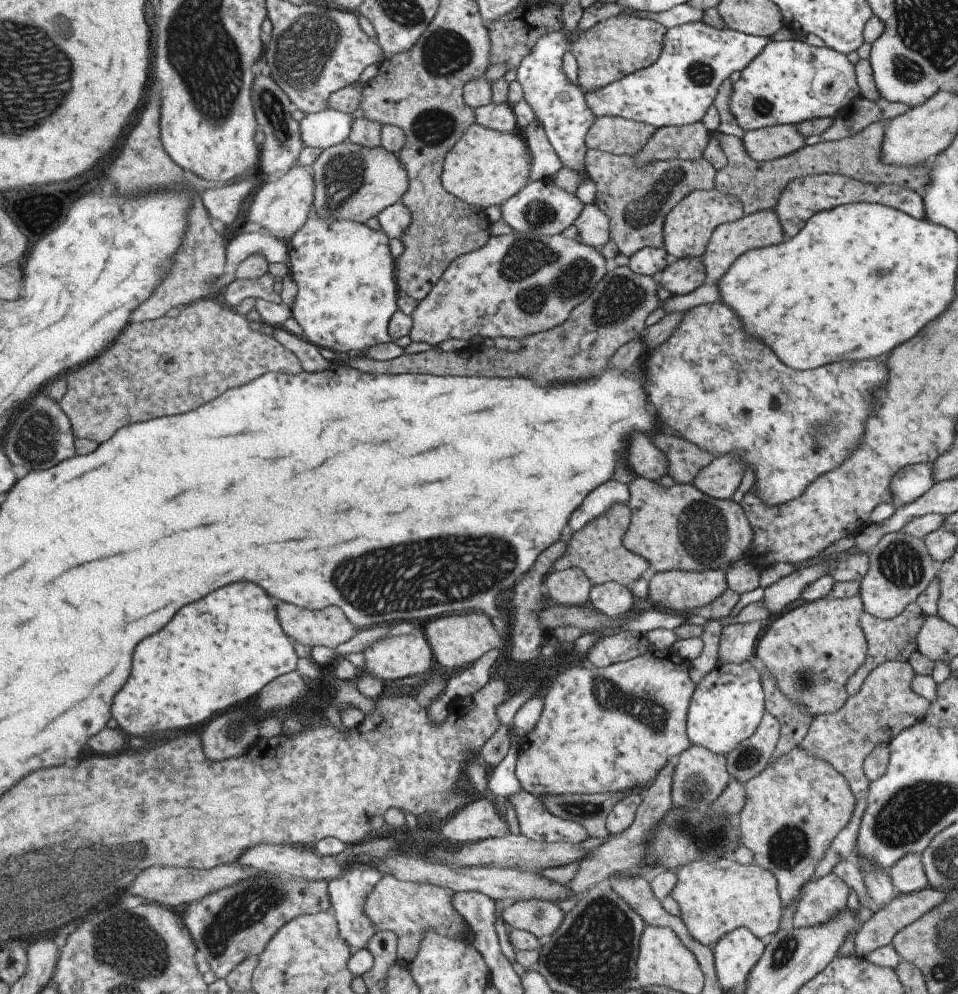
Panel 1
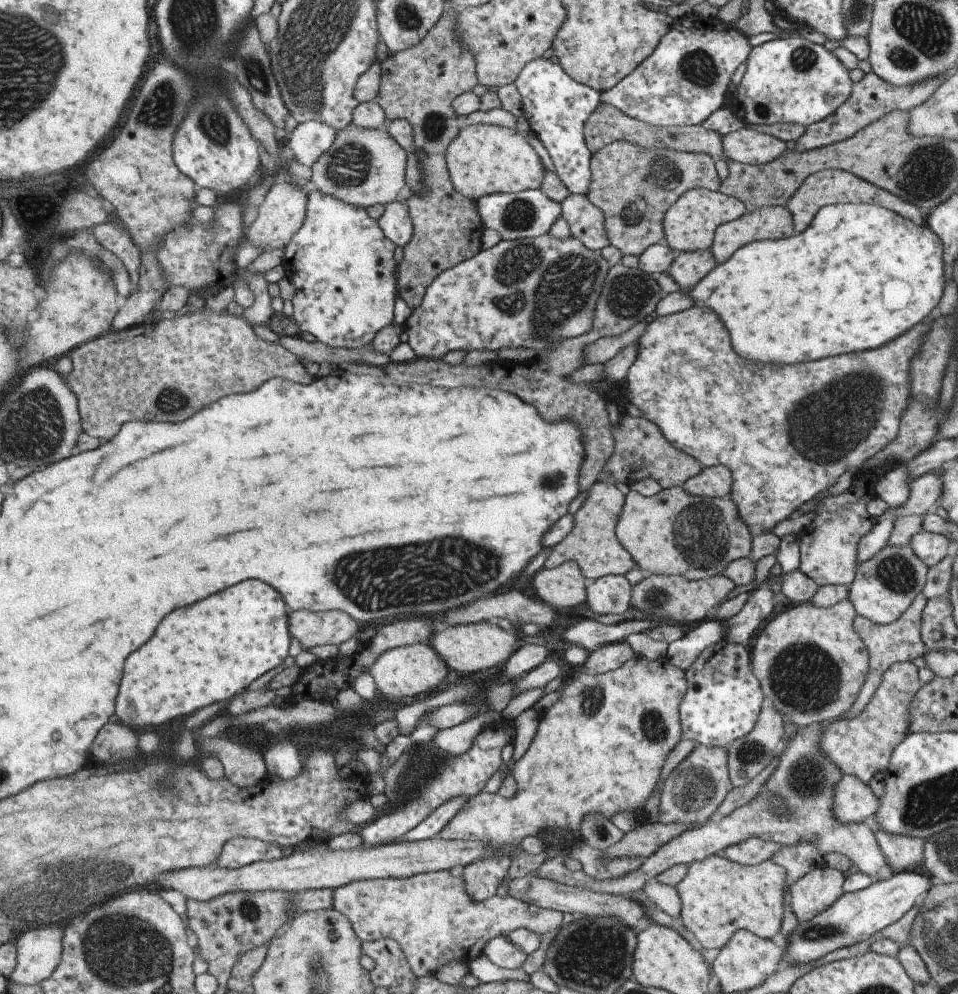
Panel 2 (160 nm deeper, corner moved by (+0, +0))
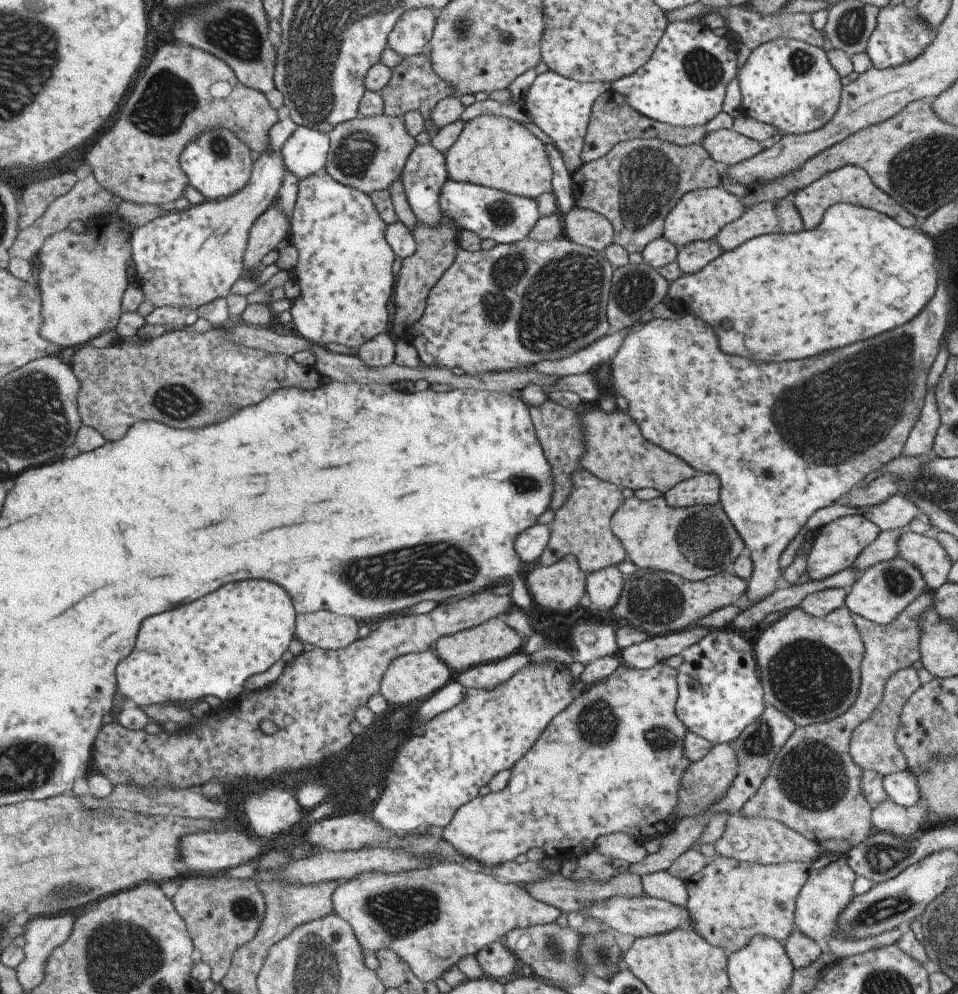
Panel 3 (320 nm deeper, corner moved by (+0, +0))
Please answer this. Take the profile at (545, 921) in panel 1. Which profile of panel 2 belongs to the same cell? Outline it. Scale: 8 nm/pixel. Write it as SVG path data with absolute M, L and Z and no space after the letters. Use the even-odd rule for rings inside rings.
M435 871L412 877L357 881L334 889L334 906L349 917L356 933L363 942L378 941L382 938L396 940L405 951L407 960L415 974L420 977L434 975L441 967L458 962L470 963L484 952L484 947L499 935L509 936L510 932L528 928L539 934L547 934L563 927L563 911L529 904L513 895L496 894L484 901L475 900L466 887L466 878L455 876L449 871Z

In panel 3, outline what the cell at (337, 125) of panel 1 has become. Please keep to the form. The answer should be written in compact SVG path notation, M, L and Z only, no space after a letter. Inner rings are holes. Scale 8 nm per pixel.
M299 127L284 146L284 163L300 179L325 169L332 140L329 134Z

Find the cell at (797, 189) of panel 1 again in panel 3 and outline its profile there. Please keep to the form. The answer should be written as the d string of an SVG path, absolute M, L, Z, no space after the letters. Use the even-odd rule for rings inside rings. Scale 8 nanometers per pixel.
M845 165L841 168L832 170L814 180L811 184L805 185L797 190L790 197L791 202L797 209L802 220L804 229L815 228L822 219L825 210L835 203L851 203L860 207L876 210L889 218L892 218L903 228L916 228L918 220L909 214L902 206L899 206L890 196L887 196L882 190L873 184L868 174L857 165Z

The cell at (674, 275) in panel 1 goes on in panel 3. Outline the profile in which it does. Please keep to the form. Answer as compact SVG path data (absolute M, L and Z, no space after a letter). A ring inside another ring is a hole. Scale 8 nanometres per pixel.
M714 238L696 240L679 248L675 261L682 273L691 274L701 270L722 251Z

